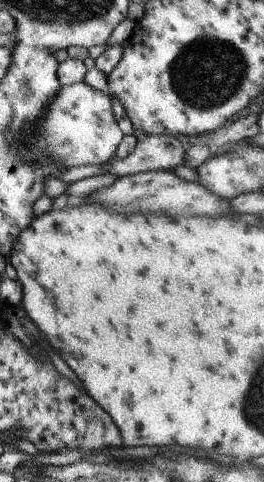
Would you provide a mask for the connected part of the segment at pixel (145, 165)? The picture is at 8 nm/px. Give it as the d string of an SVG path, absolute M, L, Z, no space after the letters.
M172 135L145 136L136 142L133 152L125 158L111 157L104 166L104 174L120 177L121 175L136 175L150 170L171 171L177 165L182 165L183 146Z

